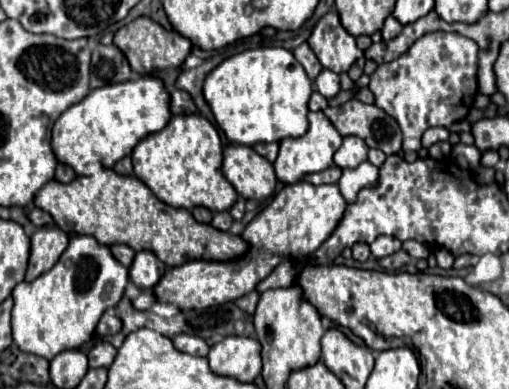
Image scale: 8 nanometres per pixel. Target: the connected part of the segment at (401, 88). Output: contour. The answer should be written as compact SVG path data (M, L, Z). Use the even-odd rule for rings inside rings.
M430 32L416 40L398 60L380 64L370 76L376 106L396 118L404 134L404 152L420 150L420 138L430 126L450 126L468 116L476 84L478 46L458 32Z

